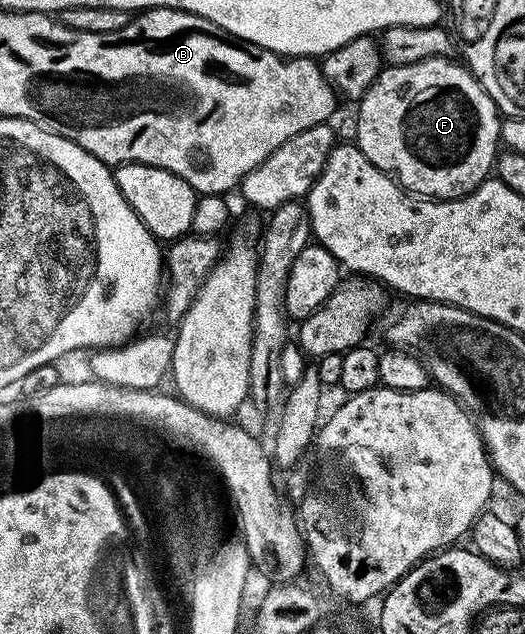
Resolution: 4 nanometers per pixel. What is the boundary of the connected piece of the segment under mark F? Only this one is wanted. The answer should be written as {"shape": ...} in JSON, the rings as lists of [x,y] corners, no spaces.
{"shape":[[[432,56],[419,62],[411,62],[403,66],[385,66],[381,73],[375,78],[375,82],[367,90],[367,94],[356,105],[357,108],[357,137],[355,143],[359,151],[371,161],[381,172],[385,172],[400,184],[406,192],[418,197],[430,200],[457,200],[461,196],[466,196],[468,192],[474,192],[483,181],[490,179],[494,171],[499,155],[499,145],[501,144],[501,121],[503,119],[498,112],[495,102],[489,93],[477,92],[477,87],[481,84],[473,77],[472,72],[464,63],[456,64],[453,58],[443,56]]]}

